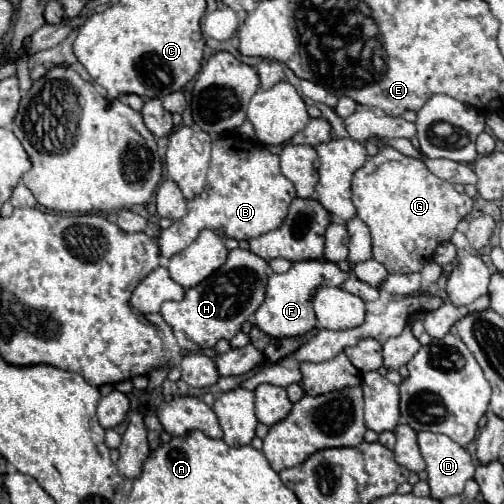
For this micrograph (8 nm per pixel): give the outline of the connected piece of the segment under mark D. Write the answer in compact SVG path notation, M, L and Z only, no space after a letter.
M430 431L418 433L418 445L420 445L420 453L422 453L424 461L426 461L430 497L442 501L446 497L460 495L464 491L466 481L474 477L476 461L472 459L472 455L464 447L460 447L458 443L454 443L450 437L440 435L440 433L430 433Z

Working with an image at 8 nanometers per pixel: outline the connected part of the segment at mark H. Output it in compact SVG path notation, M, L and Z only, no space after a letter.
M234 249L228 253L226 263L202 283L188 289L182 301L164 303L160 315L172 327L178 345L190 353L198 353L202 349L214 347L220 339L230 341L240 331L242 323L248 321L248 317L254 315L254 311L264 301L266 281L268 263L250 251Z

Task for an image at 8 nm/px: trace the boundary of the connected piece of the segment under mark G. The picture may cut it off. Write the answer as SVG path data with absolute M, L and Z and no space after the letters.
M382 147L378 155L368 157L366 163L354 173L352 179L352 203L356 205L358 217L368 225L372 233L374 259L382 263L390 275L394 273L416 273L432 261L436 247L442 241L450 241L456 223L472 211L472 199L466 193L458 193L448 181L432 175L424 163L406 157L394 147Z

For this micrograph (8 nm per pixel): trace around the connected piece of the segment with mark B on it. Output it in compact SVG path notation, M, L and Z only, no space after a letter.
M234 133L220 135L212 141L212 161L206 177L204 193L188 201L188 215L174 221L158 237L162 257L172 257L184 251L202 229L224 229L226 237L252 239L262 233L280 229L288 205L296 197L296 189L280 171L278 155L270 153L256 141L246 141Z

